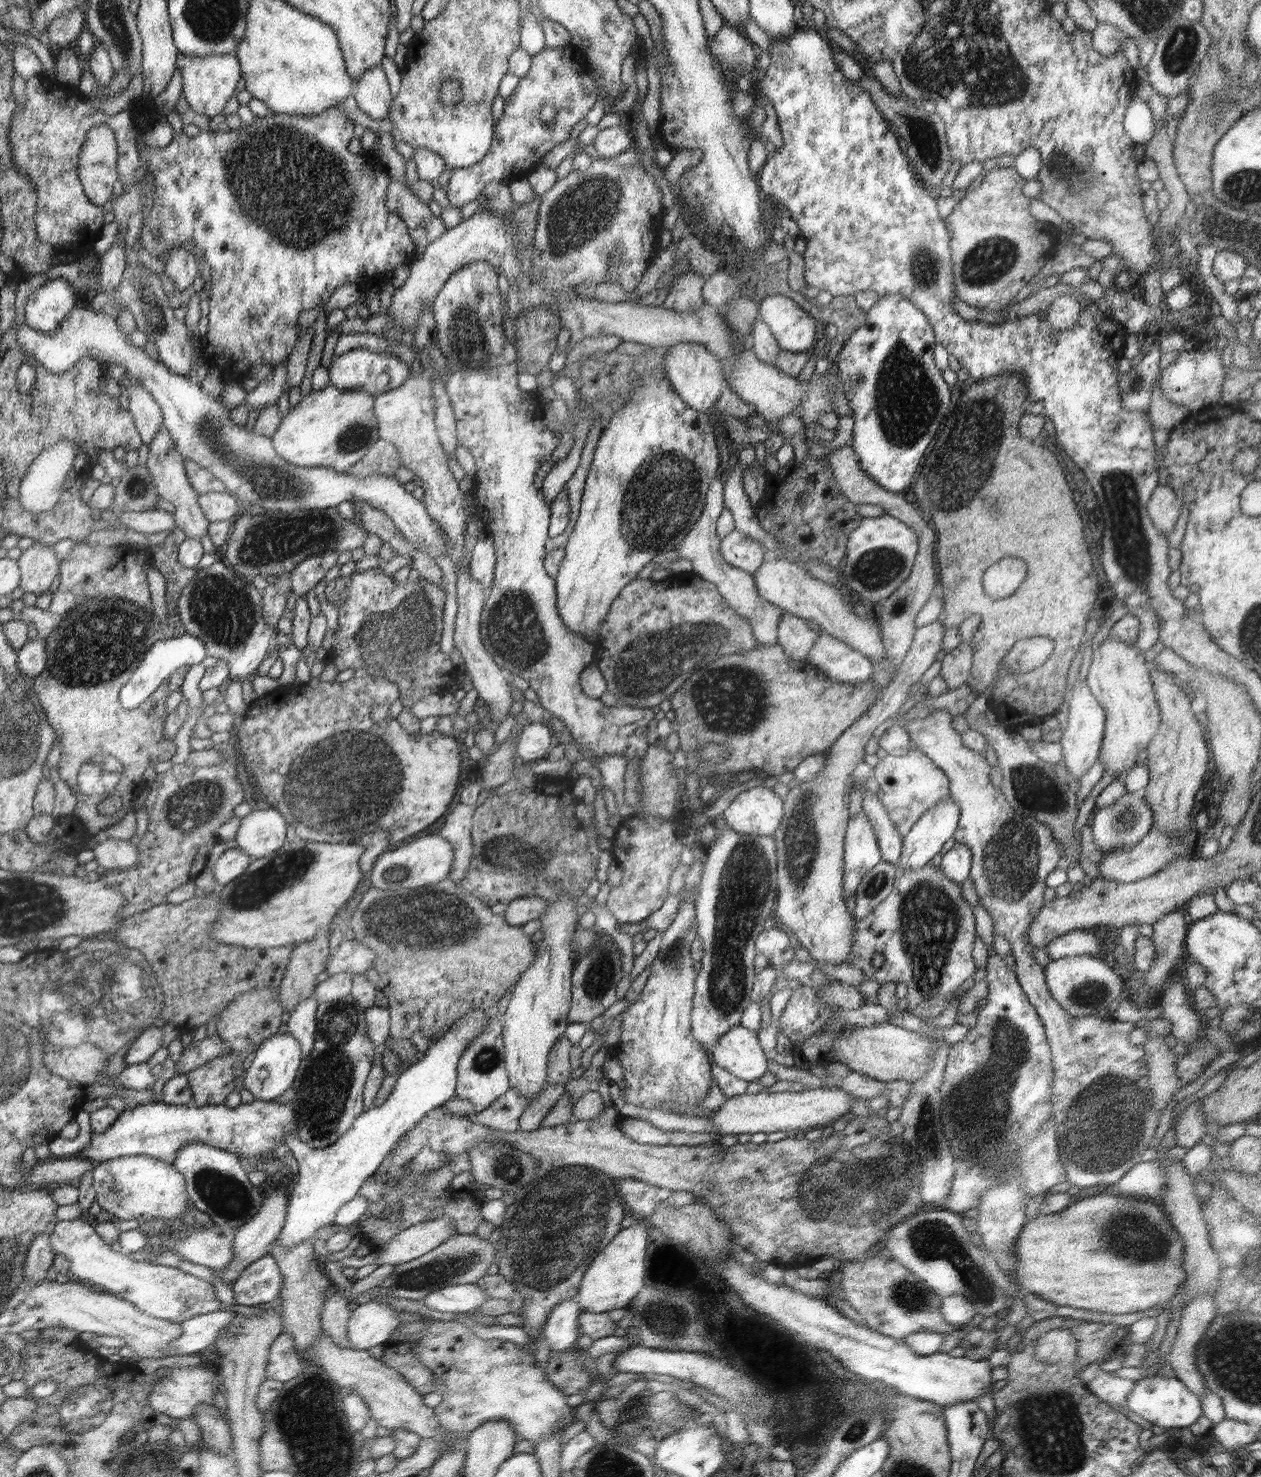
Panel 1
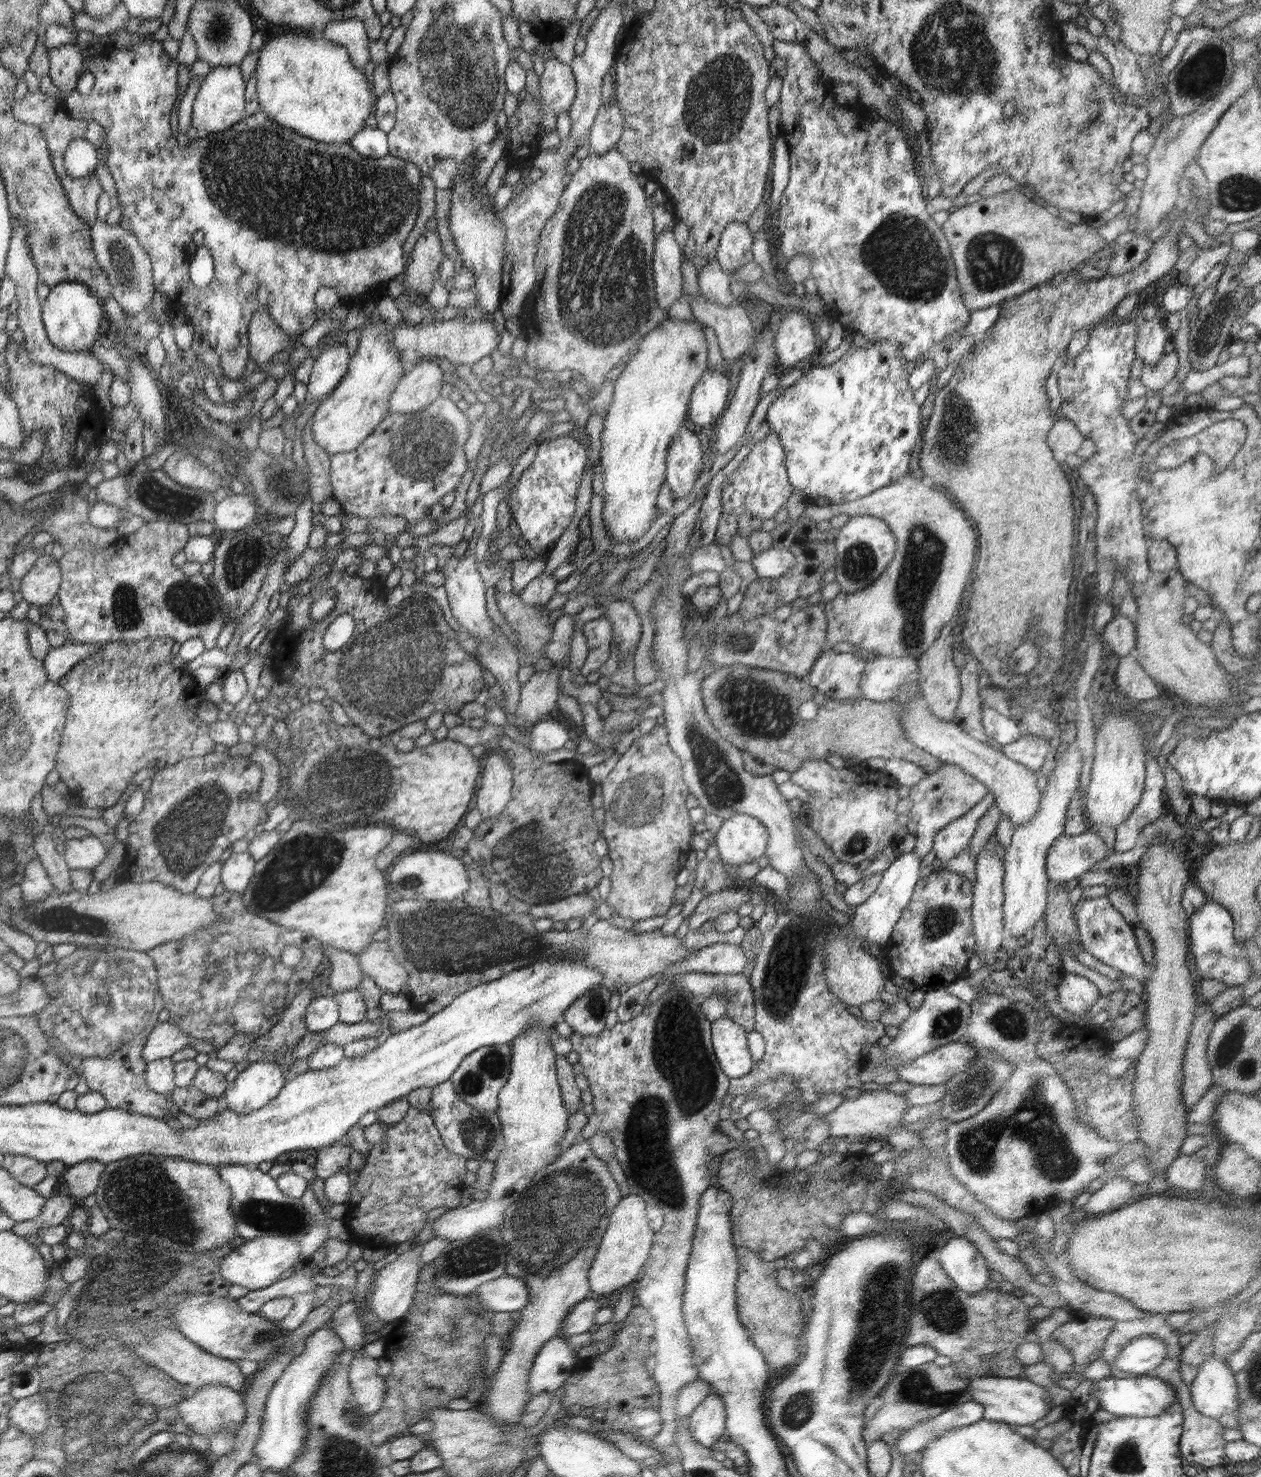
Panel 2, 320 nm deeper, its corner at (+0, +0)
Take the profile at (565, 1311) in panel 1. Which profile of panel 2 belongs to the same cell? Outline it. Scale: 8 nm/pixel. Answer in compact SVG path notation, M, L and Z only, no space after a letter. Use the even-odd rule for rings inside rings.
M565 1336L548 1340L532 1365L529 1391L533 1396L538 1396L543 1392L558 1390L577 1368L577 1362L579 1358L566 1343Z

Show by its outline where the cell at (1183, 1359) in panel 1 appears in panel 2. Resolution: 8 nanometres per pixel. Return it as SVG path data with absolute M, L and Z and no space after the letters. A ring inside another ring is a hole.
M1215 1356L1205 1360L1190 1385L1192 1404L1204 1416L1219 1420L1238 1411L1238 1385L1233 1370Z

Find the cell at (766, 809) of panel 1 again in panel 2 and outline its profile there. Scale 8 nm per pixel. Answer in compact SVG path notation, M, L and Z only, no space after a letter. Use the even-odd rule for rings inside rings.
M736 814L724 820L715 845L722 863L739 867L758 862L765 855L768 838L766 827L756 818Z

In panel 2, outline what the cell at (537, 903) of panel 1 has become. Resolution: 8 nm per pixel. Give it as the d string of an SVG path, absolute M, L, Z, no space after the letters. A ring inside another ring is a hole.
M575 894L556 902L531 905L528 914L534 920L549 918L554 922L567 923L576 918L586 919L597 906L598 903L588 894Z

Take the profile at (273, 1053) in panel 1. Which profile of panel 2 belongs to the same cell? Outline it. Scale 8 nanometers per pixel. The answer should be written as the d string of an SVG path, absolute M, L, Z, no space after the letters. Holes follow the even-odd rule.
M256 1062L239 1067L239 1074L228 1085L224 1098L227 1109L236 1114L248 1114L275 1100L280 1089L286 1086L284 1067L275 1062Z

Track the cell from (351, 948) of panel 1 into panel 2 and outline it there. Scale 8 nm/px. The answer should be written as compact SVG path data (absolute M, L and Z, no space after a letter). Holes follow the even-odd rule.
M372 942L358 956L364 975L373 978L384 994L409 994L409 974L397 961L388 942Z

